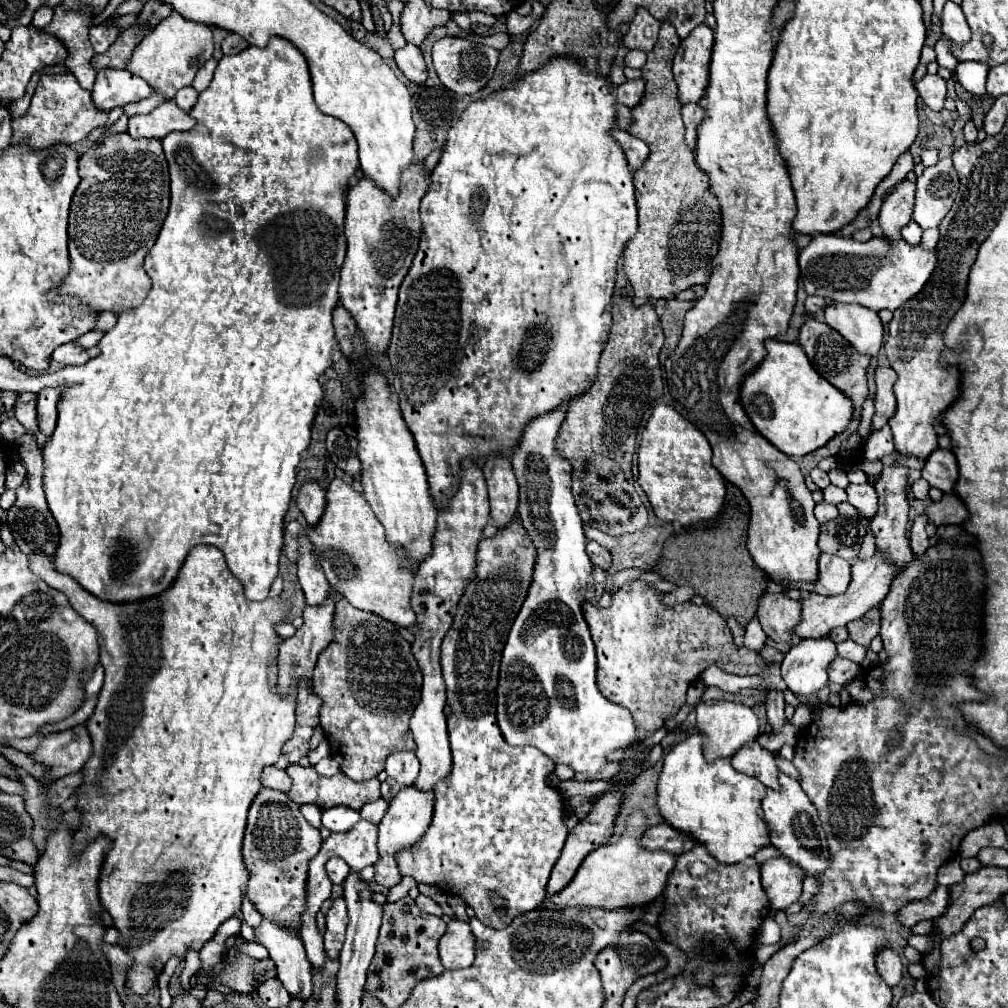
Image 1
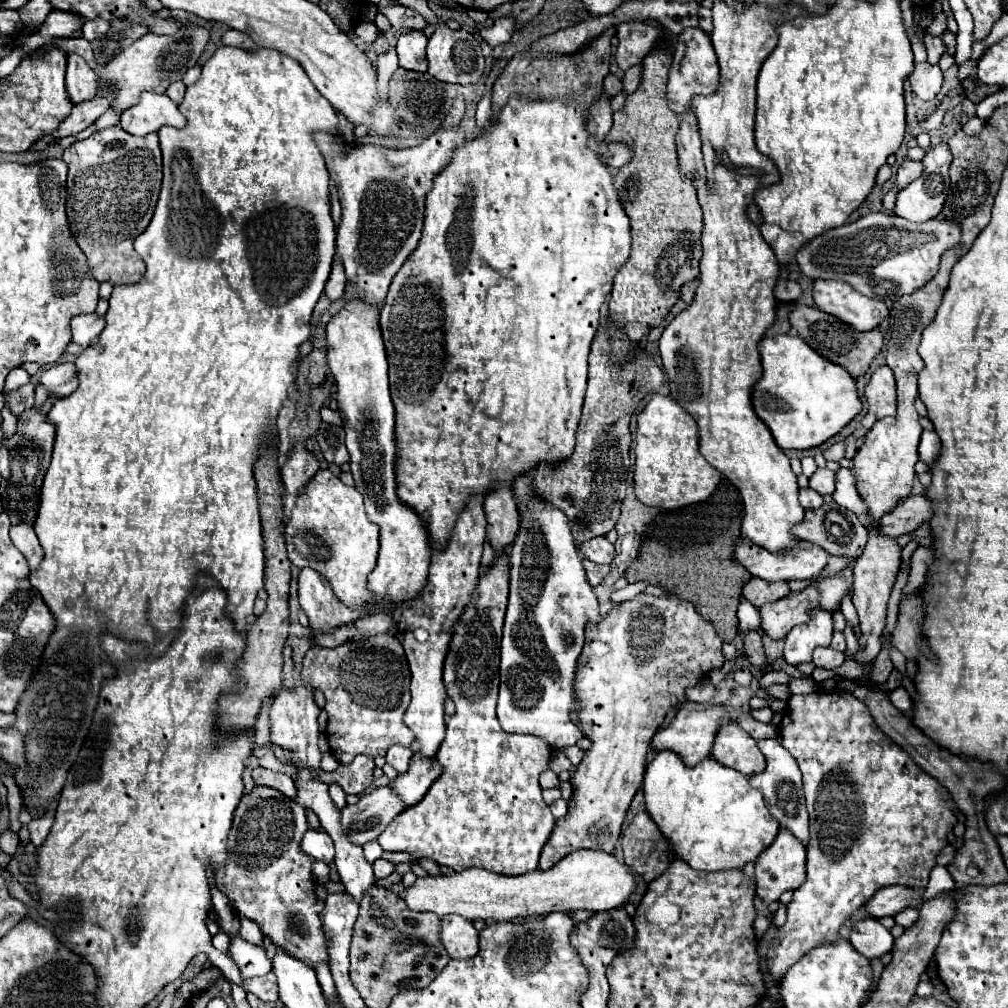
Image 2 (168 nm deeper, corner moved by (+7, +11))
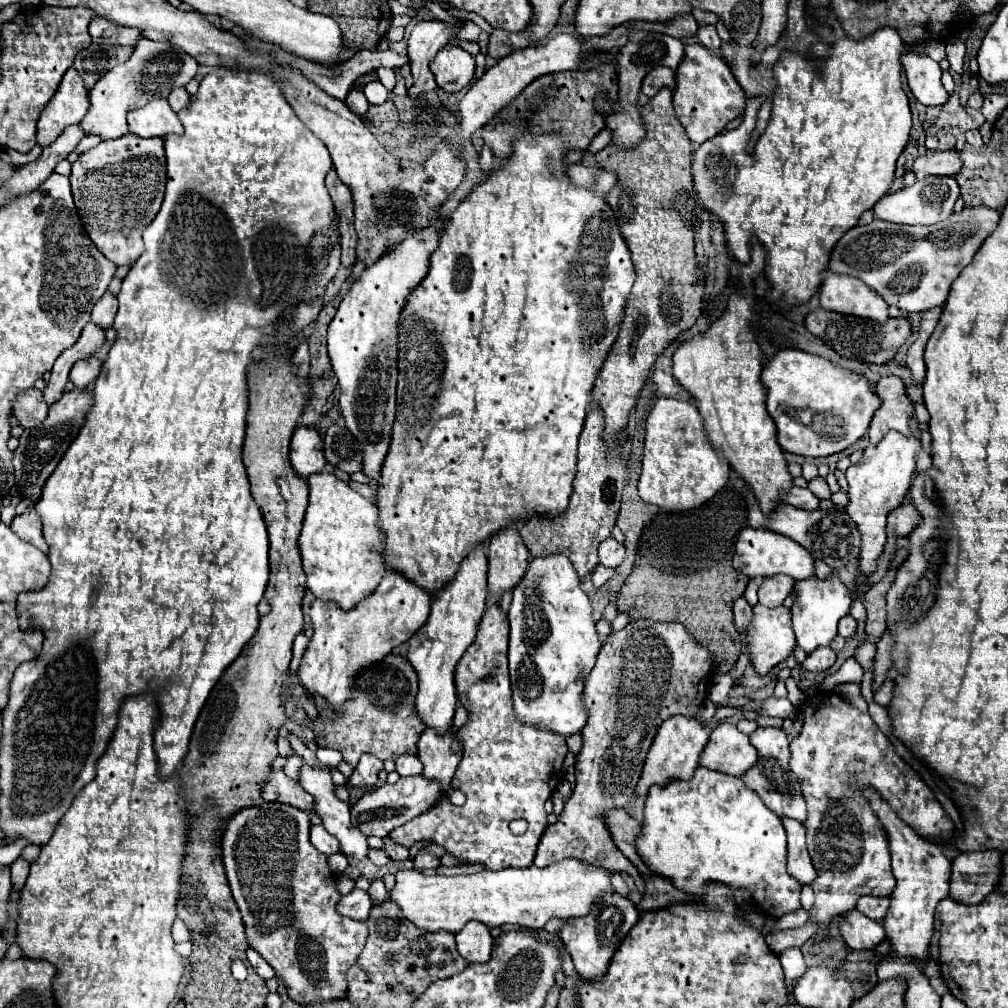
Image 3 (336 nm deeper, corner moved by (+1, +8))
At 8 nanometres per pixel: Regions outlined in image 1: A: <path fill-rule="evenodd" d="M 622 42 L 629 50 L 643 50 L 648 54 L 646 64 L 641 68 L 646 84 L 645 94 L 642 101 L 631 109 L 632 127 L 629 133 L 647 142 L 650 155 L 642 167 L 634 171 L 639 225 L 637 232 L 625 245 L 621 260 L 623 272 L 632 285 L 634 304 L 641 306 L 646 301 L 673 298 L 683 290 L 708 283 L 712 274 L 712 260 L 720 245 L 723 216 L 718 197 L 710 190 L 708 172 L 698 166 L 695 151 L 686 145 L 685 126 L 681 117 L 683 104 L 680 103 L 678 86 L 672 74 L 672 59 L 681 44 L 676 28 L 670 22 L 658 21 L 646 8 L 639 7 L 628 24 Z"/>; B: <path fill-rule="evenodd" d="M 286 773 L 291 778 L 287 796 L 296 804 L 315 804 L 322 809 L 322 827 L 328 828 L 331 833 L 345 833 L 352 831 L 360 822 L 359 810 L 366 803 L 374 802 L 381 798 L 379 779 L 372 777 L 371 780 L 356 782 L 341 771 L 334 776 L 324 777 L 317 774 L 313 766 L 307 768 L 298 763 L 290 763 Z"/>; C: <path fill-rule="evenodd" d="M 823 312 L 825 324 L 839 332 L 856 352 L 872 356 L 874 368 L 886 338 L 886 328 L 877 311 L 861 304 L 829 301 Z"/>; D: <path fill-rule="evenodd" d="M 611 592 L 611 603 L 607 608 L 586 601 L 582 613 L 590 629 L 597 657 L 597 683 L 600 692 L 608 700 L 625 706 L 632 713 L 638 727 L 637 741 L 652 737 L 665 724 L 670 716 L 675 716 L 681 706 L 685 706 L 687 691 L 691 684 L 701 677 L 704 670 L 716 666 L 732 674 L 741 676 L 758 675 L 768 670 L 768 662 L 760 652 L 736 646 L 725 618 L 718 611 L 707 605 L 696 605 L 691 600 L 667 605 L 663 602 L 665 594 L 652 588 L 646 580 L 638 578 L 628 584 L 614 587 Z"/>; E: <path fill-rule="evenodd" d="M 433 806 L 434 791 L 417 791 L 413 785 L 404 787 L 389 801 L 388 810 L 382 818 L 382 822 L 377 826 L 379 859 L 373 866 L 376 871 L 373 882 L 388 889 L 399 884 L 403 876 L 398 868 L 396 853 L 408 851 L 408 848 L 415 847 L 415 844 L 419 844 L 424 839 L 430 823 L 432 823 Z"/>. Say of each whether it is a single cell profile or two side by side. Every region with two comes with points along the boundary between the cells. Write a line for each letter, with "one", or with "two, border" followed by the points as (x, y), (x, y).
A: two, border (661, 21), (657, 40), (646, 52)
B: two, border (322, 809), (346, 806), (358, 811)
C: one
D: one
E: one

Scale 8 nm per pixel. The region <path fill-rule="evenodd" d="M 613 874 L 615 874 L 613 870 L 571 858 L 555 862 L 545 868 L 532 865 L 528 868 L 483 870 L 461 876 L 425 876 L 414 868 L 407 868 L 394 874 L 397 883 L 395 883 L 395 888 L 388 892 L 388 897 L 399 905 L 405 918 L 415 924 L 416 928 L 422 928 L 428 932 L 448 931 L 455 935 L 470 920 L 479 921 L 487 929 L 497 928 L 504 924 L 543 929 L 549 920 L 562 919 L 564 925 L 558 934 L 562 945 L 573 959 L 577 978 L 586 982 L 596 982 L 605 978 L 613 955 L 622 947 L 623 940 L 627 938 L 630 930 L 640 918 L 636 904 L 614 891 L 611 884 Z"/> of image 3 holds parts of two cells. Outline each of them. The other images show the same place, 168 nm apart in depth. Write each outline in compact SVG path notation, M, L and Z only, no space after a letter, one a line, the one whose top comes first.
M571 858L545 868L532 865L461 876L425 876L414 868L407 868L394 874L397 883L388 897L399 905L405 918L416 928L428 932L448 931L455 935L470 920L479 921L487 929L504 924L543 929L551 919L567 921L587 916L600 897L614 891L613 874L613 870Z
M610 891L600 897L595 905L592 905L591 912L587 916L564 921L558 934L562 945L573 959L577 978L586 982L603 980L607 975L613 955L622 947L623 940L627 938L639 918L640 912L631 899L624 898L615 891Z

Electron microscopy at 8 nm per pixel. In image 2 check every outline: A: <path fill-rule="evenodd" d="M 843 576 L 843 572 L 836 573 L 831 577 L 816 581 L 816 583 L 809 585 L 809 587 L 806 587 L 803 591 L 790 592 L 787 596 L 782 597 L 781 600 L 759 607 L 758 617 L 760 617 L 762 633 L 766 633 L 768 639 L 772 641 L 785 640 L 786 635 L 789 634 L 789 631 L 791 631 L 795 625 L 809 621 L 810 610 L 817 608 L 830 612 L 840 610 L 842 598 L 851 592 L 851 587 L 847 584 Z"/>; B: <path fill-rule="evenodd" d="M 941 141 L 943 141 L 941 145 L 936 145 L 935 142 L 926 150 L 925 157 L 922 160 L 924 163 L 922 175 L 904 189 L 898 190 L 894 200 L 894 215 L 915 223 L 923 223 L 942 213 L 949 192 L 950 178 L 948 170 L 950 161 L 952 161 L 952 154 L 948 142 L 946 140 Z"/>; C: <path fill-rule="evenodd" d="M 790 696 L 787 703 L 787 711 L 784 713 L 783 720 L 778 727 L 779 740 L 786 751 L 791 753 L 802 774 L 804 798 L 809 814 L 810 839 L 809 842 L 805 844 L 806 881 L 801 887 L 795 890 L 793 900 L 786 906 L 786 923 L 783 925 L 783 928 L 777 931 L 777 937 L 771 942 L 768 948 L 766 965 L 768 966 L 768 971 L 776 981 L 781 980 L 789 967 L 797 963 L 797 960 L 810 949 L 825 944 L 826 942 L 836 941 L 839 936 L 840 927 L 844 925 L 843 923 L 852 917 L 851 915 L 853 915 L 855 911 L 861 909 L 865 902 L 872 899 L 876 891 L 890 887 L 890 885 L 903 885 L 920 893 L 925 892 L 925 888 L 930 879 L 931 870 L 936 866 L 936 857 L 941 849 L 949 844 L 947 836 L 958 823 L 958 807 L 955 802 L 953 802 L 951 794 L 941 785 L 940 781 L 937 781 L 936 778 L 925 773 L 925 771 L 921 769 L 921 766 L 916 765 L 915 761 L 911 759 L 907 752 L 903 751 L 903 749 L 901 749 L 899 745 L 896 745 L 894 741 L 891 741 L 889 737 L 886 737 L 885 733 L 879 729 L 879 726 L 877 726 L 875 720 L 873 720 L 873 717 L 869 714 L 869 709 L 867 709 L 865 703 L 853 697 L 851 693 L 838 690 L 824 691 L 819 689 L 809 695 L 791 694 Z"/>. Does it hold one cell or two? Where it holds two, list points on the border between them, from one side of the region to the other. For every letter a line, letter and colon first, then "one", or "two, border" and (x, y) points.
A: one
B: one
C: one

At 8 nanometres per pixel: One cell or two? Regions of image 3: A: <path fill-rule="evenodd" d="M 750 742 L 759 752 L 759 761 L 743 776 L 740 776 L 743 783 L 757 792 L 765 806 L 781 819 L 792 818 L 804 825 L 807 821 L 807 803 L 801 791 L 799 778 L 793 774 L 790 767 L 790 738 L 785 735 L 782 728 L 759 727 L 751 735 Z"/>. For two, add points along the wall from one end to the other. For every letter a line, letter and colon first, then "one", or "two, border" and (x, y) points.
A: one

